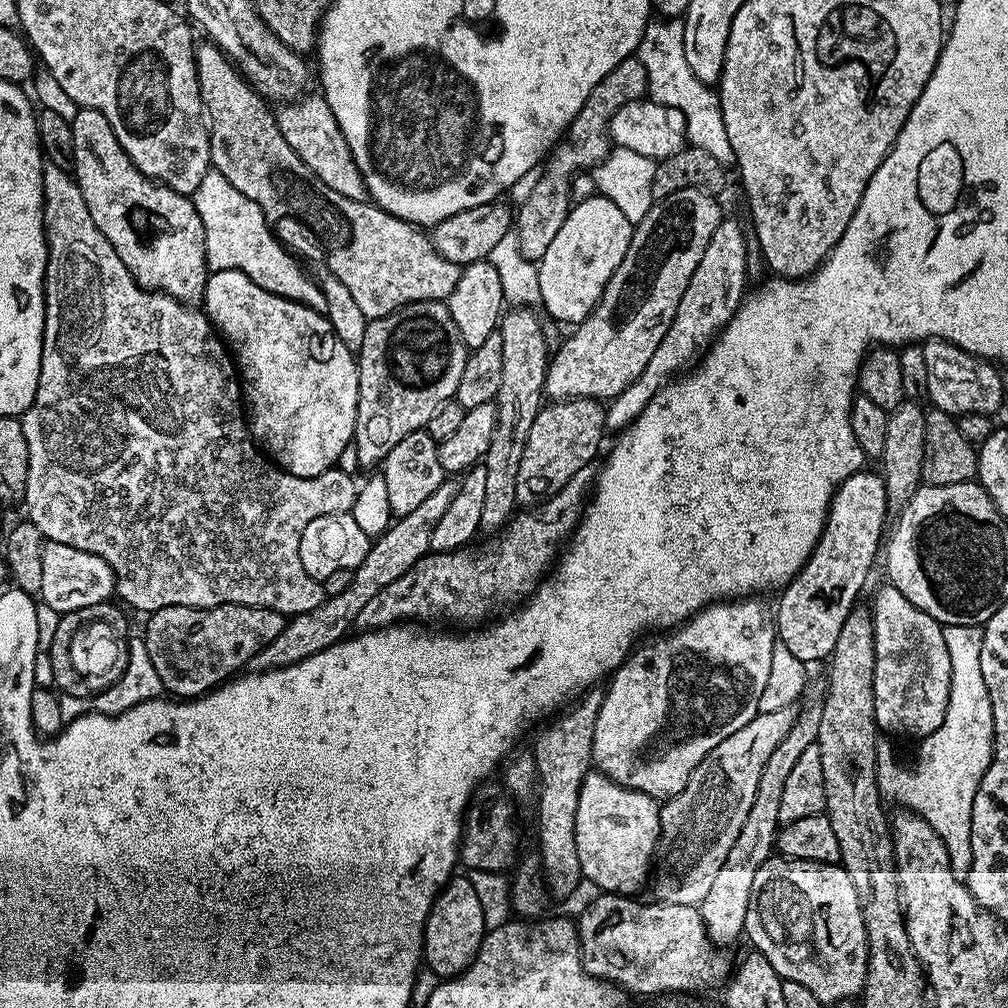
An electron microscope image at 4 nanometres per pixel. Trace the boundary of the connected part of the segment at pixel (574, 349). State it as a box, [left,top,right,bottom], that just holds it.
[543,188,722,402]

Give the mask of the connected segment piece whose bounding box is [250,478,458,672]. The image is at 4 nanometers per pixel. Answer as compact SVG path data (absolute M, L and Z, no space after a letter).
M445 479L444 483L438 486L438 490L434 490L434 494L426 498L426 502L420 503L411 514L399 517L389 524L381 536L375 537L366 558L355 568L350 586L346 586L342 594L327 597L321 604L314 606L314 610L306 610L291 617L282 634L254 654L250 663L251 671L269 672L271 668L294 666L294 662L302 662L302 658L310 658L310 654L318 654L345 639L353 631L358 614L362 614L366 602L370 602L370 598L374 598L378 590L383 590L385 586L390 586L390 582L402 578L402 574L406 574L422 557L428 555L432 528L438 518L446 514L457 487L455 479Z

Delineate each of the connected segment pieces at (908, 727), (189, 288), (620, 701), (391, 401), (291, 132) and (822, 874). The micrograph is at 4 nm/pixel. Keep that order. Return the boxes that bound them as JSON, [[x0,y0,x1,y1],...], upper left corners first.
[[870,586,950,738],[70,108,210,305],[592,598,778,798],[352,300,469,468],[275,95,369,199],[743,855,868,1006]]

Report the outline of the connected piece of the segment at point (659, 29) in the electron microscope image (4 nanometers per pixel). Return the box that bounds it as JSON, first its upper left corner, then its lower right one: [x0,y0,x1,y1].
[638,18,736,170]

